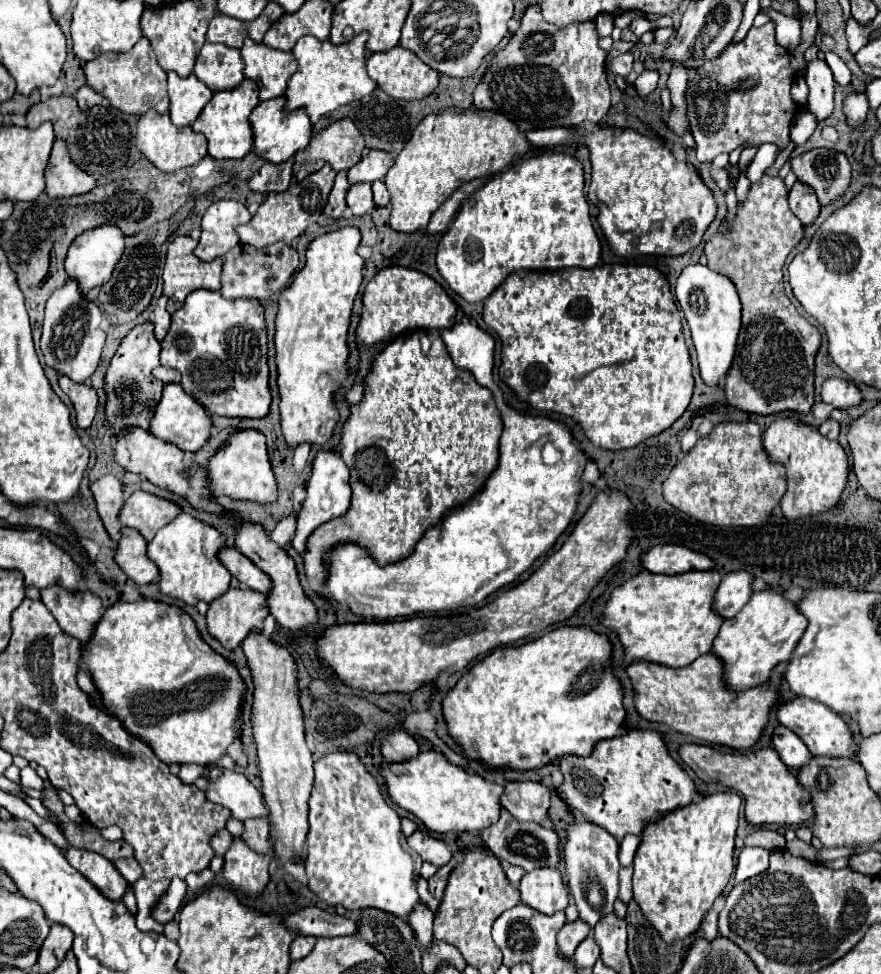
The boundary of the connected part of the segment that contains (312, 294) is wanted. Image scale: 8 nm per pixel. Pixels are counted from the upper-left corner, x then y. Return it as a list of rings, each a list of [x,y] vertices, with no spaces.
[[[344,227],[316,237],[306,249],[306,265],[290,287],[280,293],[276,317],[276,363],[282,411],[282,433],[290,447],[308,441],[324,445],[338,423],[332,401],[340,381],[346,379],[348,327],[352,303],[362,283],[364,261],[356,253],[360,231]]]

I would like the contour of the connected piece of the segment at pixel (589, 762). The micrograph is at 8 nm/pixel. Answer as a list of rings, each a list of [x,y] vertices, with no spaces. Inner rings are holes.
[[[630,729],[618,737],[604,739],[590,757],[564,757],[560,763],[564,783],[560,791],[574,815],[610,831],[618,841],[624,835],[640,835],[648,823],[686,807],[694,795],[694,781],[668,755],[662,735],[656,731]]]

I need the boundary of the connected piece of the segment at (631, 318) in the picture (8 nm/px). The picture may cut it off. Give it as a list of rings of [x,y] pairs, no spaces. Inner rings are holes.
[[[600,263],[592,269],[566,267],[566,269],[560,269],[560,271],[516,271],[484,303],[484,323],[488,327],[492,327],[502,341],[500,379],[522,401],[526,399],[526,387],[528,387],[528,401],[526,403],[530,403],[534,409],[562,413],[562,415],[578,421],[582,425],[582,431],[586,433],[586,437],[598,447],[606,447],[606,449],[612,449],[612,451],[634,447],[640,441],[666,431],[676,419],[682,417],[682,413],[690,405],[692,389],[694,389],[694,377],[692,377],[690,353],[686,343],[684,343],[684,335],[682,335],[681,312],[674,303],[674,297],[670,293],[670,285],[668,285],[666,277],[656,267]]]

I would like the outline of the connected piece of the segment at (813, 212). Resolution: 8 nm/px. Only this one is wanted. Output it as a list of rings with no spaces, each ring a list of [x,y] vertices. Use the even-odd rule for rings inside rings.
[[[794,183],[792,191],[788,195],[788,205],[790,205],[790,211],[804,225],[814,223],[820,213],[820,203],[816,203],[816,195],[812,195],[812,191],[808,191],[808,187],[804,187],[800,183]]]

